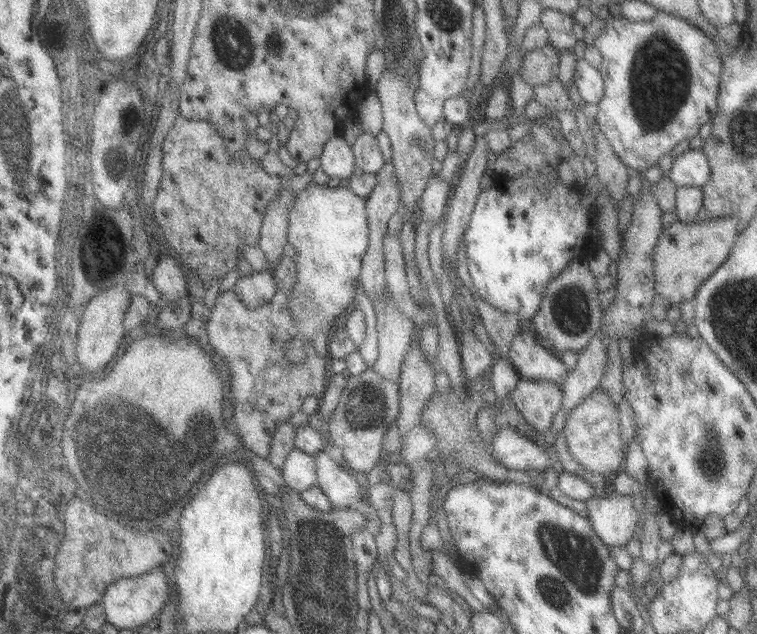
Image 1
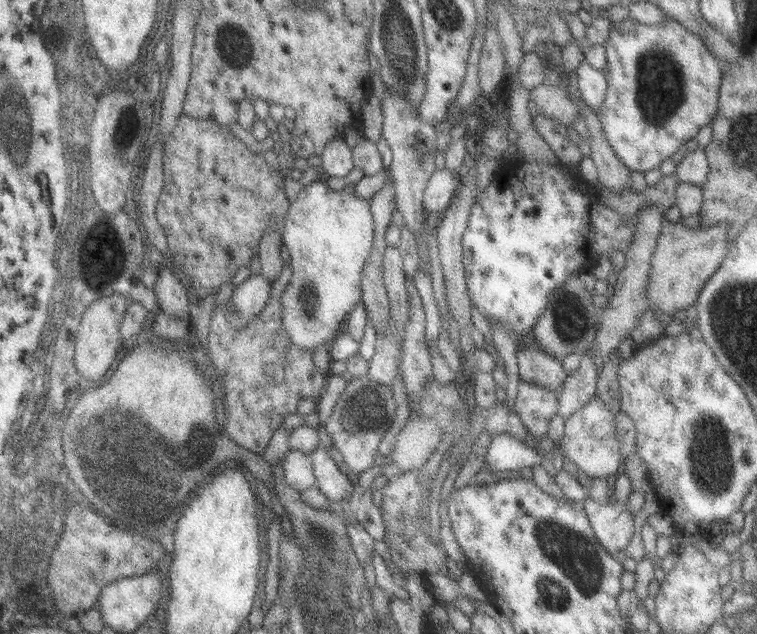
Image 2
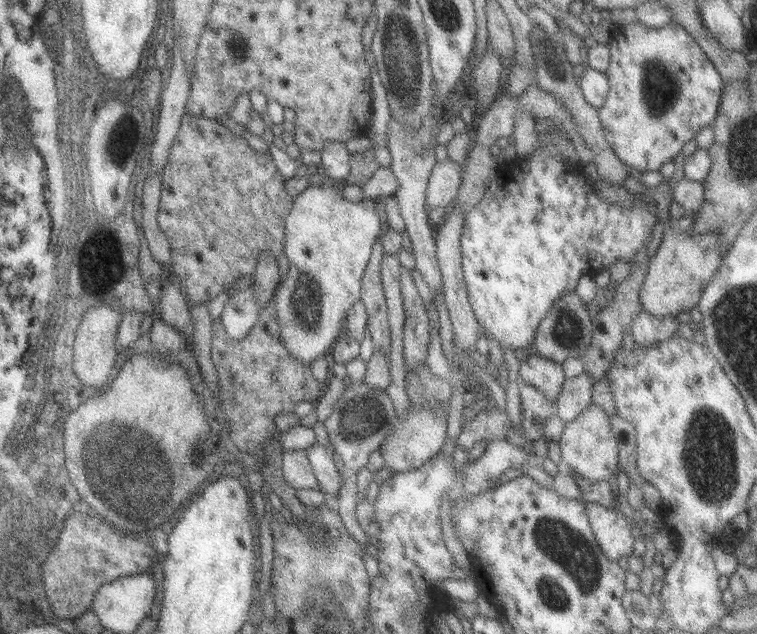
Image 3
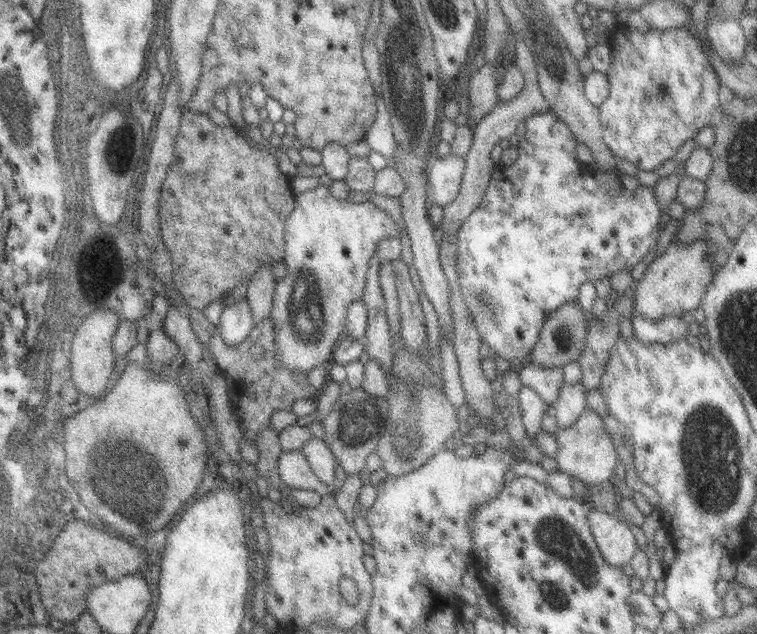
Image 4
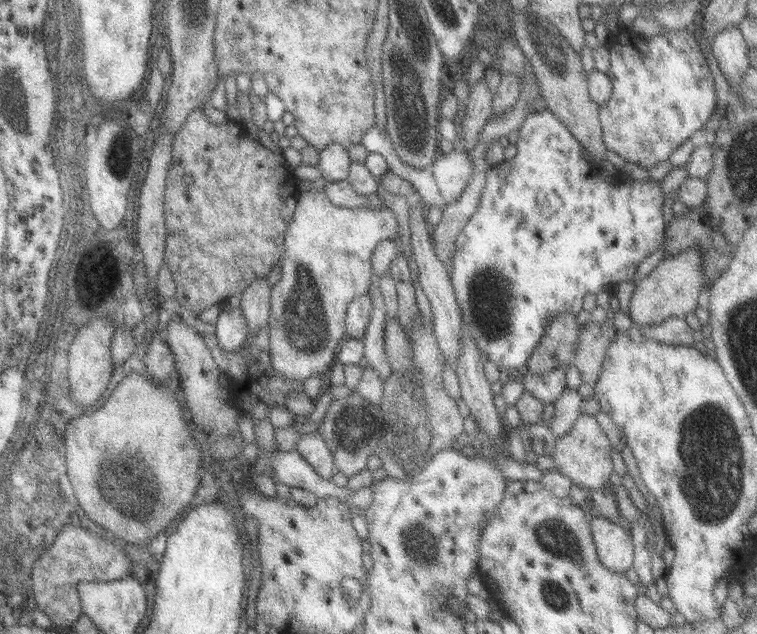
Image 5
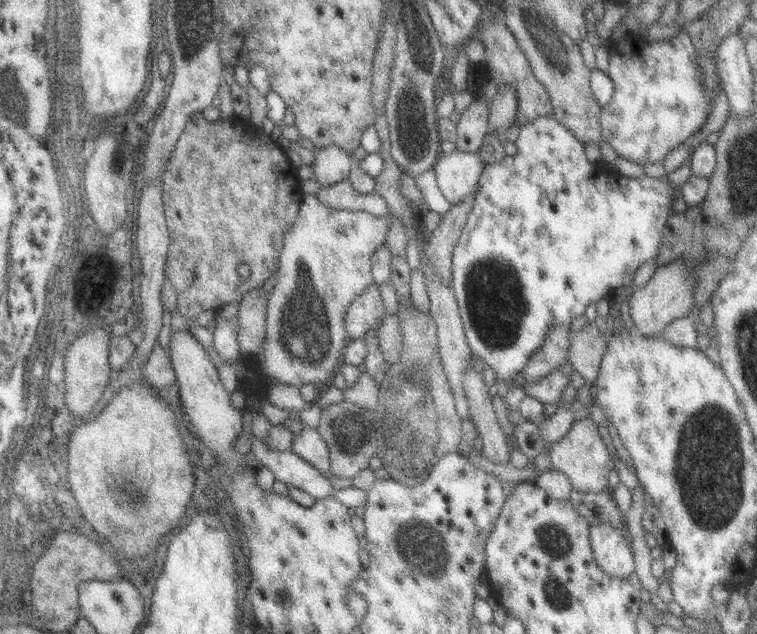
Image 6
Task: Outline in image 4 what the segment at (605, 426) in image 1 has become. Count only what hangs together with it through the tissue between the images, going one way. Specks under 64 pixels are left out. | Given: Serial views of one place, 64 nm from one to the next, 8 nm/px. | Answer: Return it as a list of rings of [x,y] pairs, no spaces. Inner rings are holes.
[[[585,408],[581,415],[567,429],[556,433],[557,451],[553,460],[557,465],[556,471],[567,475],[571,479],[582,482],[585,486],[595,486],[609,481],[614,476],[617,456],[606,433],[601,417]]]

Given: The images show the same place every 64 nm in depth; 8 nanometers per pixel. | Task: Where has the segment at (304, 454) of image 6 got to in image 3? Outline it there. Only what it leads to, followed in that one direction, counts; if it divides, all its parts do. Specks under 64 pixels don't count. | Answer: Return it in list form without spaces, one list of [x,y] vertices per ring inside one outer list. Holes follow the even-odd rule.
[[[315,442],[304,454],[320,491],[332,502],[343,480],[335,469],[331,450]]]

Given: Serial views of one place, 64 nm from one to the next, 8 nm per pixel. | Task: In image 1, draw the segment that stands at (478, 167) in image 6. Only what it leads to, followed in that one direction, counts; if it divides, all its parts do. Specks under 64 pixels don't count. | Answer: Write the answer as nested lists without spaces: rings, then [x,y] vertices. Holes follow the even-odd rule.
[[[430,177],[425,185],[418,207],[420,216],[418,222],[438,222],[444,213],[452,186],[439,177]]]

